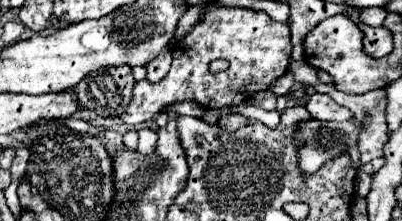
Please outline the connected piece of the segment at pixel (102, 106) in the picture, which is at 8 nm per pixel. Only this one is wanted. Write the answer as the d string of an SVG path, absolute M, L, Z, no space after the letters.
M117 65L85 75L85 79L81 79L81 83L73 89L77 99L97 115L119 117L129 105L133 85L135 79L131 75L131 67Z

